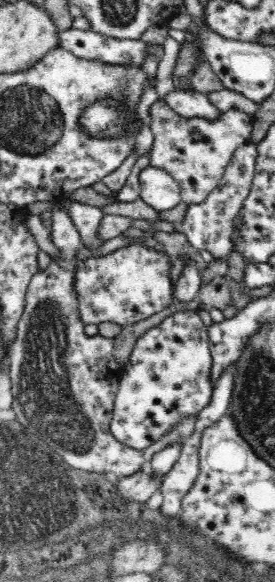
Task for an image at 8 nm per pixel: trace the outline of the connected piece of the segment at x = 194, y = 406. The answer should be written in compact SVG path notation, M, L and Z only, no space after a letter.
M191 261L191 267L187 267L183 271L181 279L177 281L177 291L175 291L177 303L185 305L187 309L181 309L181 311L165 317L165 321L161 321L159 325L155 325L153 329L143 333L137 339L127 365L121 369L123 375L121 375L121 385L119 385L119 391L115 397L111 433L117 437L117 441L127 445L129 449L143 451L143 449L151 447L153 443L159 443L159 439L165 437L173 427L181 425L183 419L187 419L187 417L197 419L199 413L211 403L215 385L211 383L213 357L211 357L211 347L209 347L209 333L199 317L199 307L193 305L199 289L201 289L201 271L197 269L195 261Z

